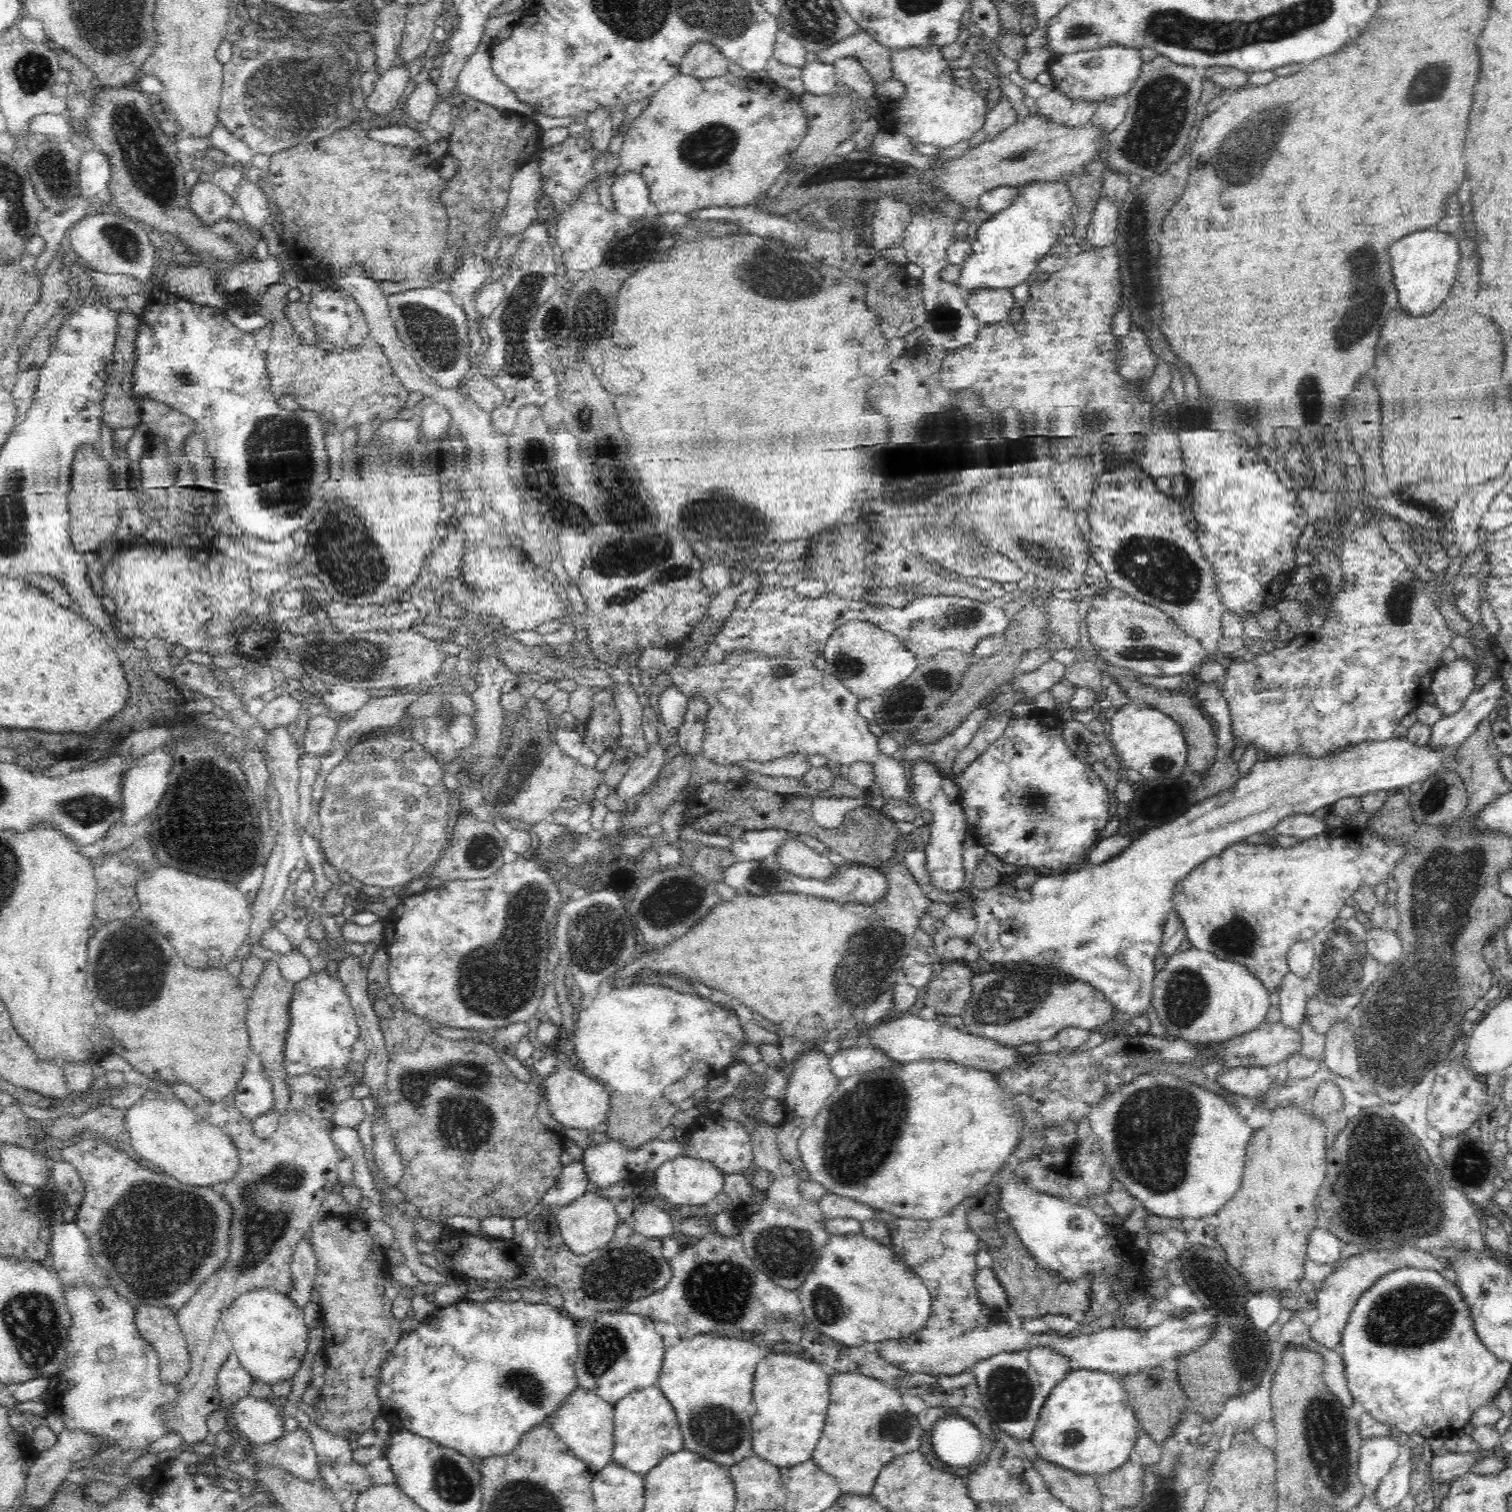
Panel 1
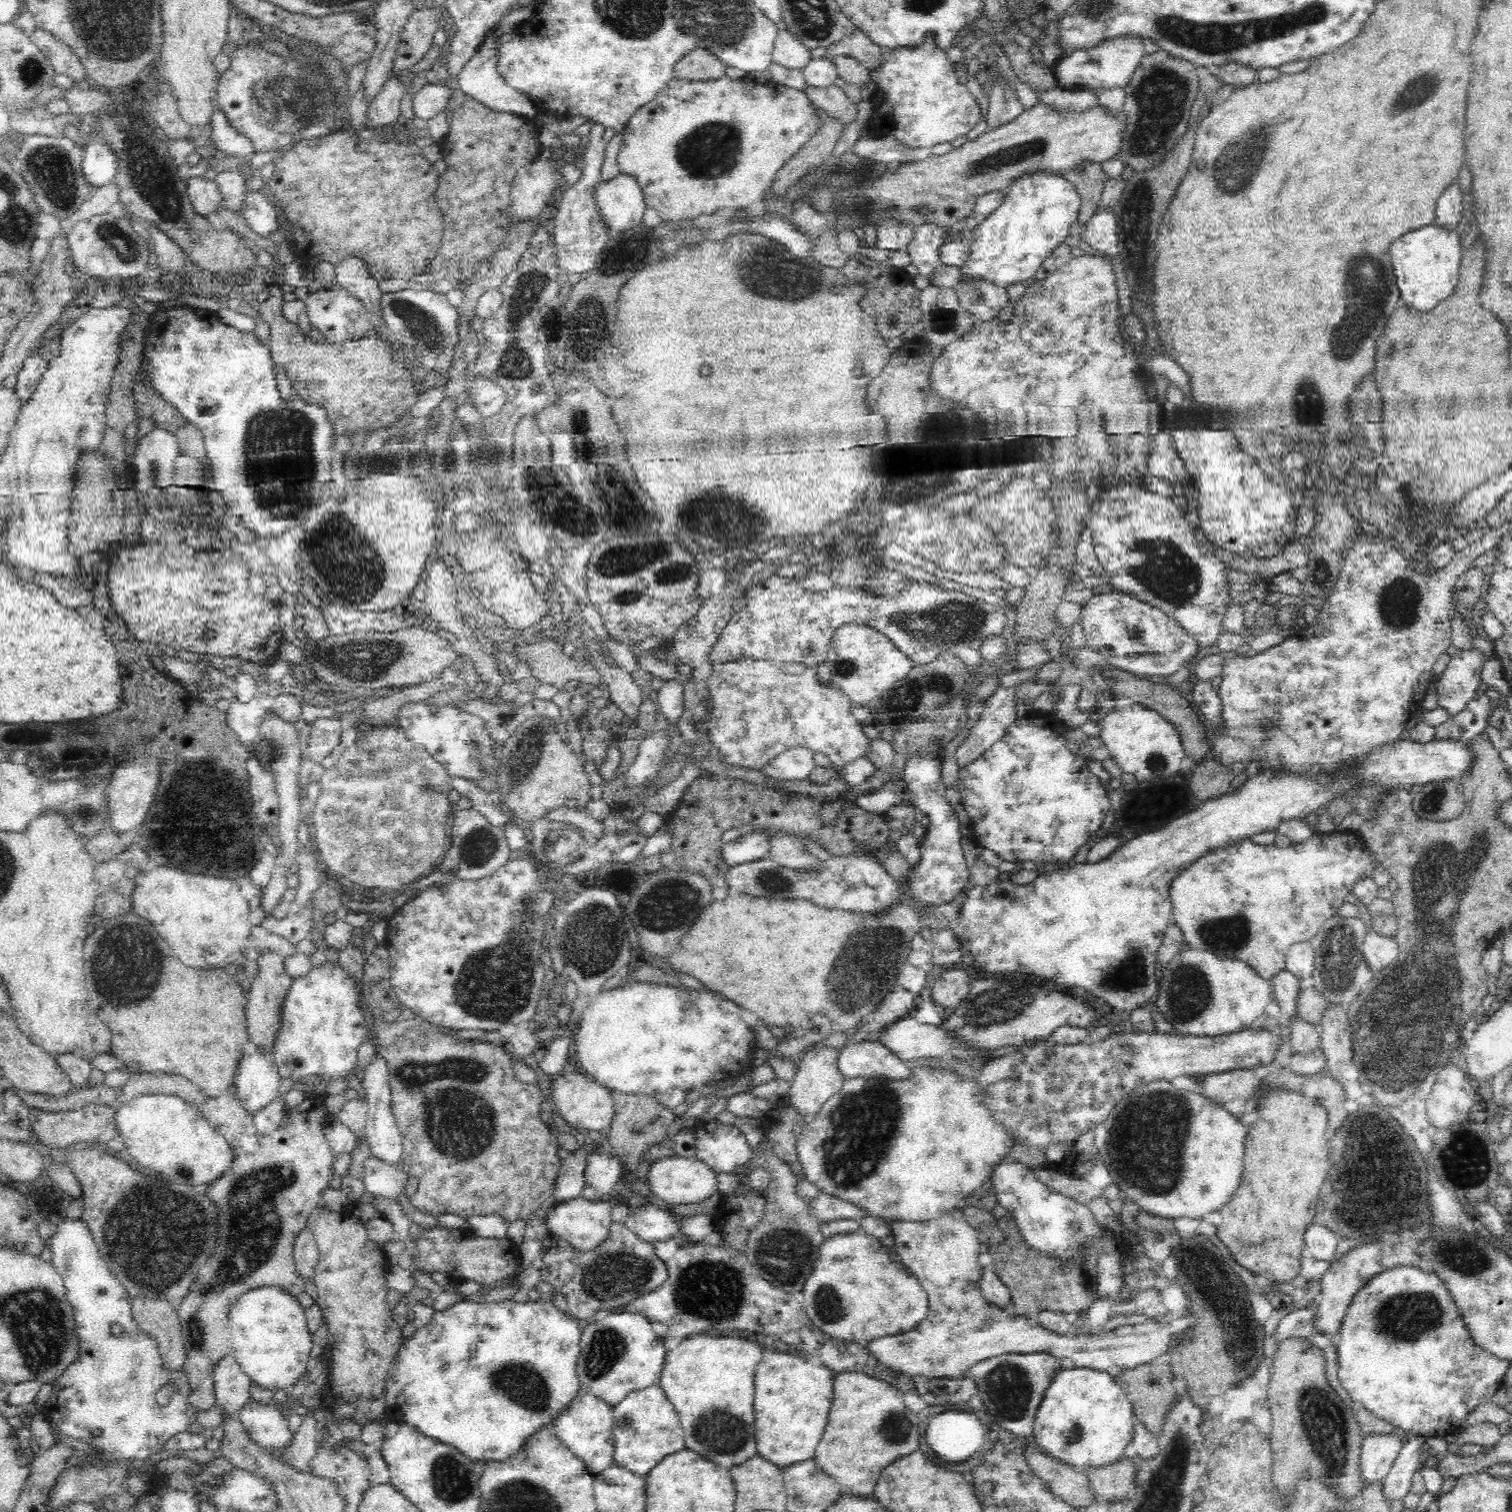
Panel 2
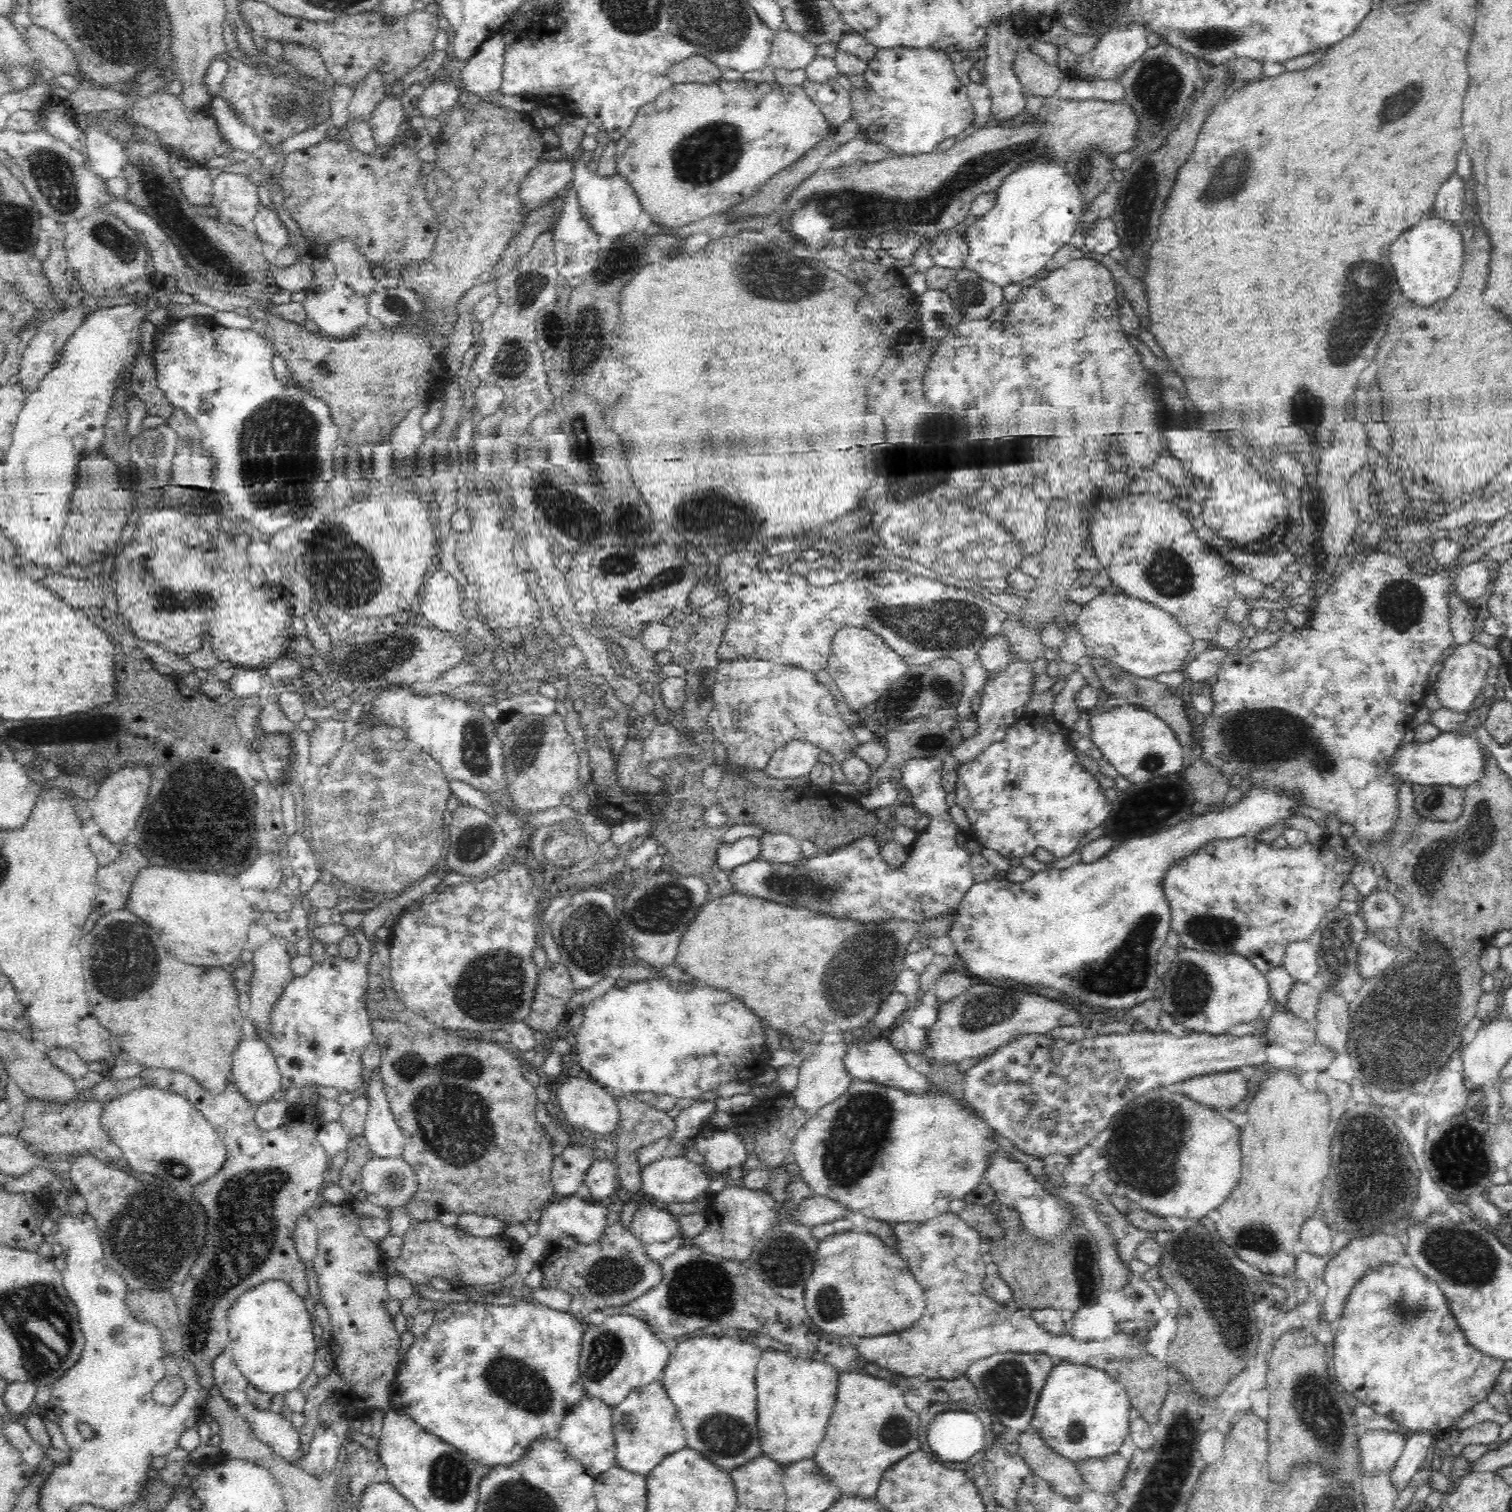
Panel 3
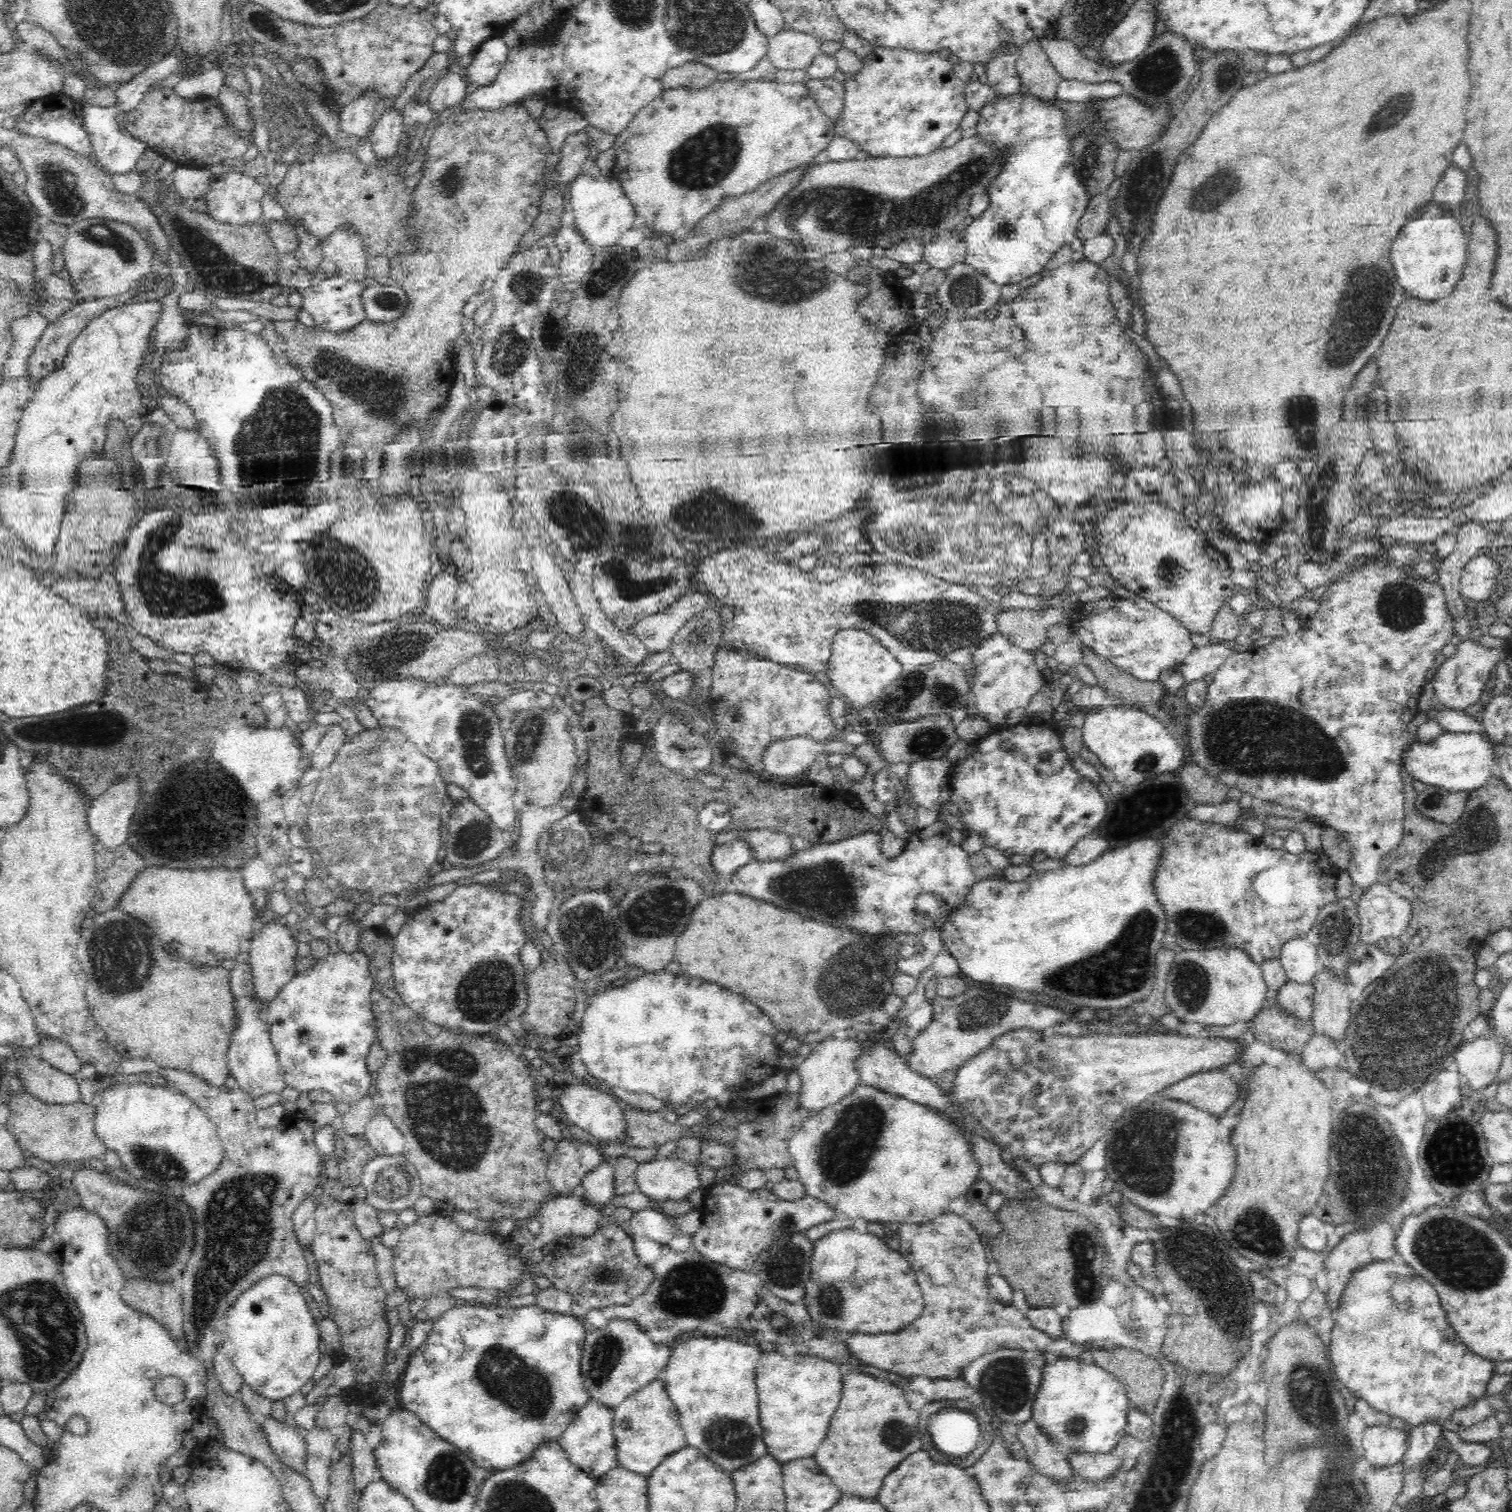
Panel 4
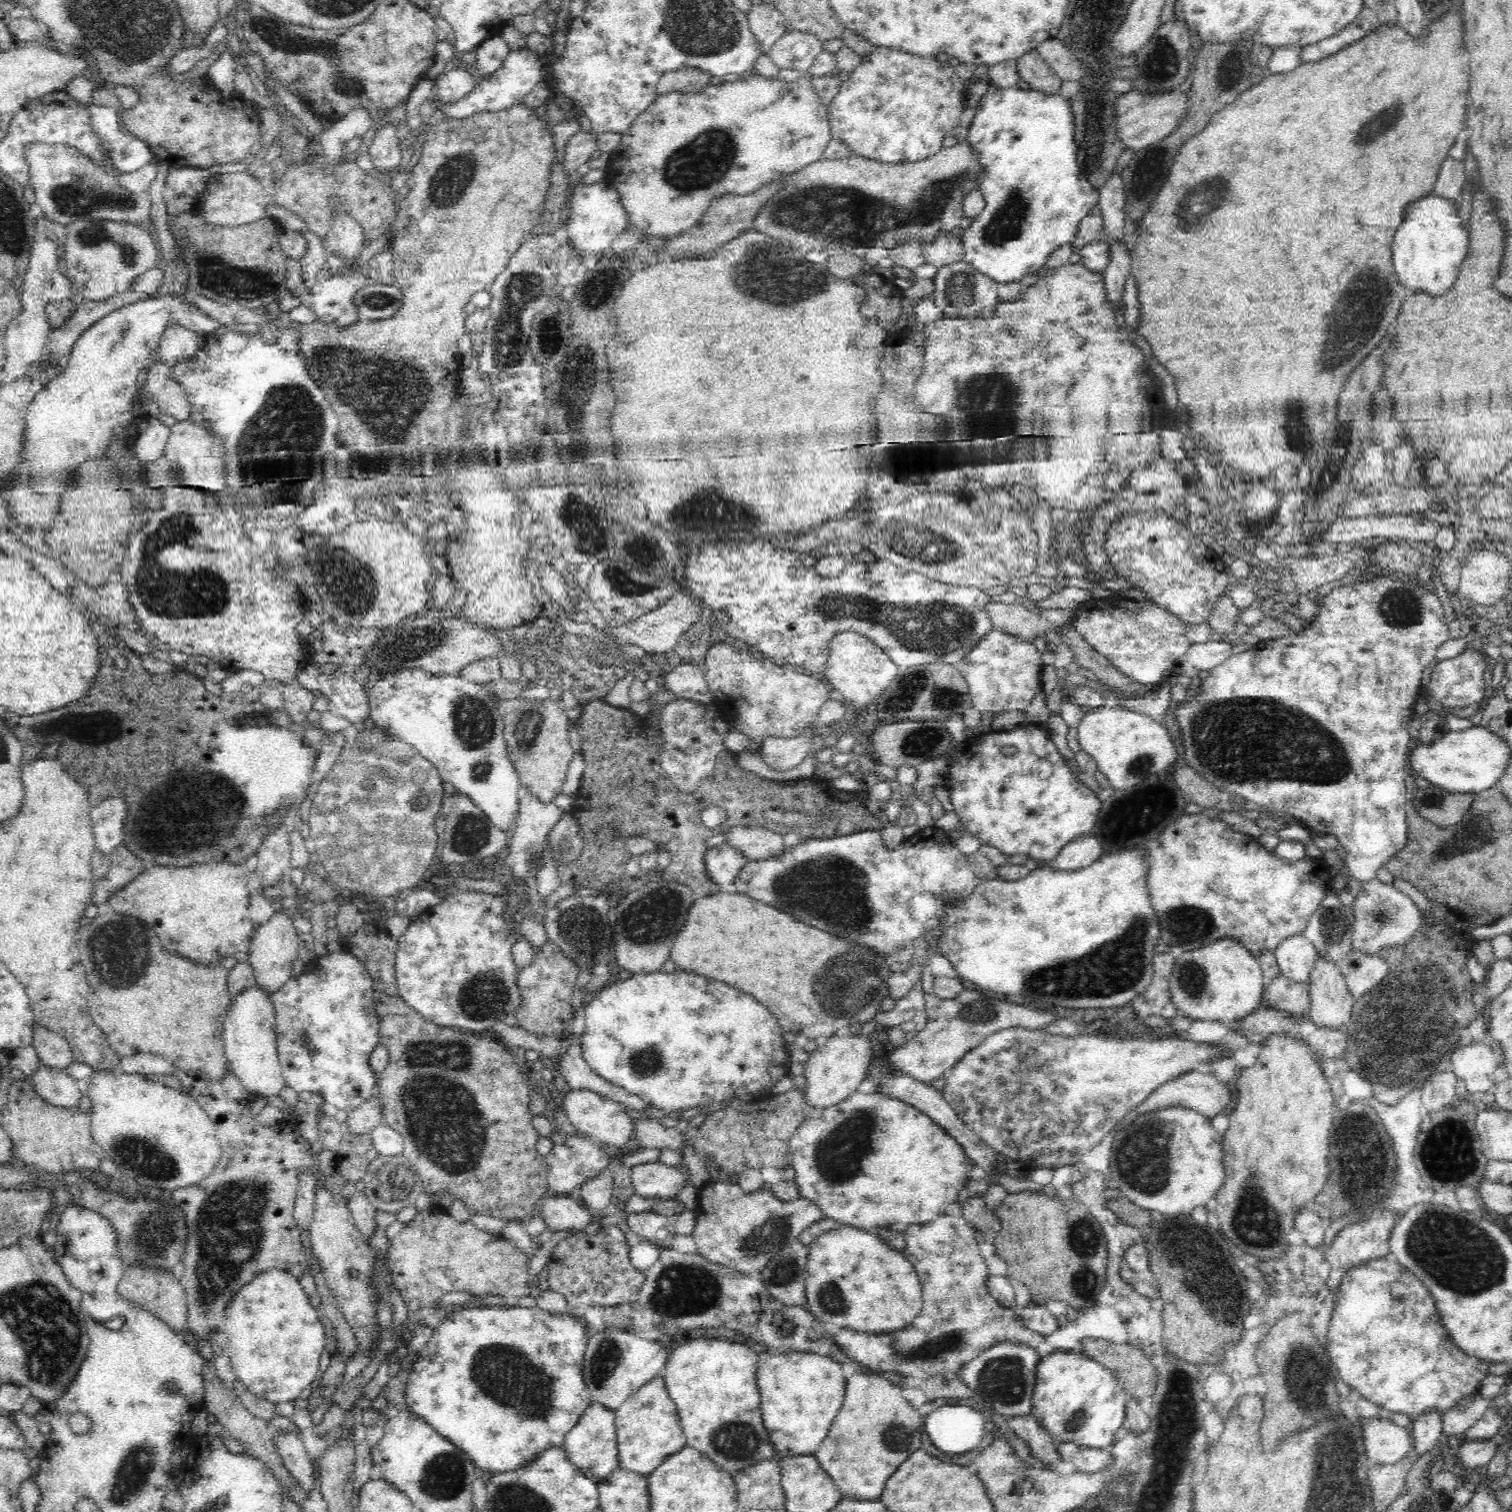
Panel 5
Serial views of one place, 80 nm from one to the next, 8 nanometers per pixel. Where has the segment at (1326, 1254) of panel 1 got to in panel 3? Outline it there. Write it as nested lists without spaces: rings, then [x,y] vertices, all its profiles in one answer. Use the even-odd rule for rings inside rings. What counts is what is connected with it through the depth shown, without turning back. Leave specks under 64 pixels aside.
[[[1315,1215],[1304,1222],[1300,1232],[1300,1245],[1316,1256],[1325,1256],[1332,1250],[1334,1231],[1327,1223]]]

